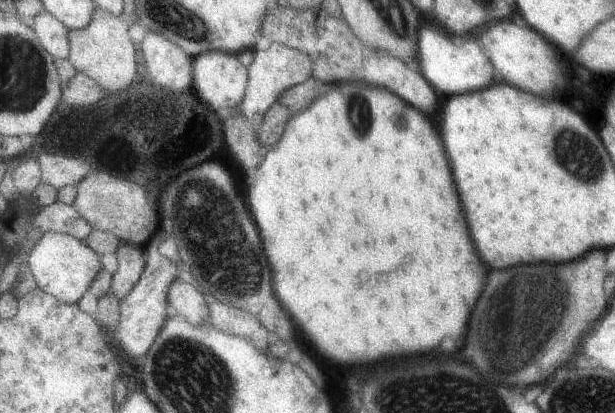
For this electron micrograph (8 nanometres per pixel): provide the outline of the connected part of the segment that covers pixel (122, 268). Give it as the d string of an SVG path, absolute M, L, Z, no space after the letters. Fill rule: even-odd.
M123 242L121 250L117 252L117 260L119 260L119 268L113 274L113 294L123 300L127 298L135 286L141 282L141 276L147 268L147 252L141 246L133 246Z

